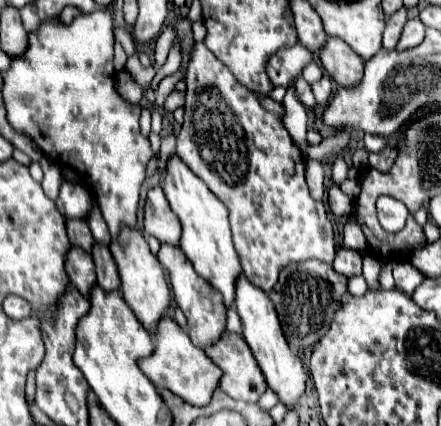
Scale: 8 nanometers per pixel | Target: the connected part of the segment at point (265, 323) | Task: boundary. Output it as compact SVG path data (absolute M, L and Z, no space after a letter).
M240 274L238 280L236 280L234 304L236 304L238 316L242 320L244 340L252 348L252 352L254 352L258 364L260 364L260 370L268 378L268 386L278 394L280 402L284 402L288 408L292 408L296 404L296 400L304 394L306 372L304 372L304 366L302 366L300 358L296 354L292 354L292 350L290 350L290 346L288 346L288 342L282 334L280 320L278 320L278 314L274 310L274 304L270 300L270 296L262 288L248 282L244 278L244 274Z

